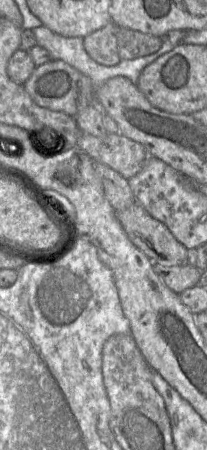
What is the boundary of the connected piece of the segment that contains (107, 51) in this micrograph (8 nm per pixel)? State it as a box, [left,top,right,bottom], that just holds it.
[83,21,120,66]

